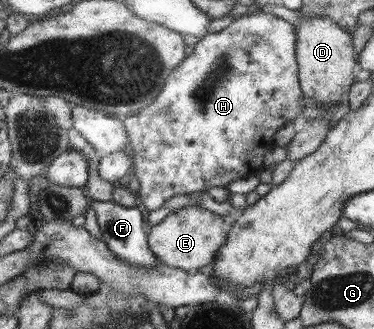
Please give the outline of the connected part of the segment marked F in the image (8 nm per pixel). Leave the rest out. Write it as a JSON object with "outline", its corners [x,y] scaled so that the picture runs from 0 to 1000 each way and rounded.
{"outline":[[[251,611],[241,614],[241,629],[257,641],[262,657],[262,684],[267,684],[273,708],[270,733],[299,763],[299,772],[310,772],[321,784],[324,796],[364,818],[412,818],[428,802],[417,775],[398,754],[385,657],[369,629],[334,632],[305,611]]]}

